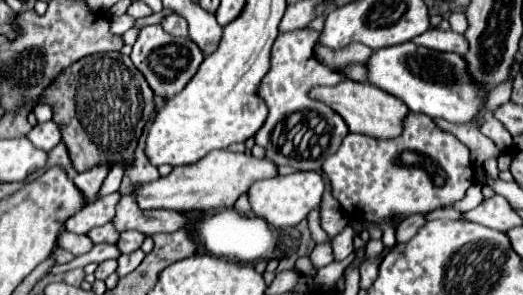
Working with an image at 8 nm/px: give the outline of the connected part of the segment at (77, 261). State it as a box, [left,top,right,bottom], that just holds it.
[46,243,120,275]

